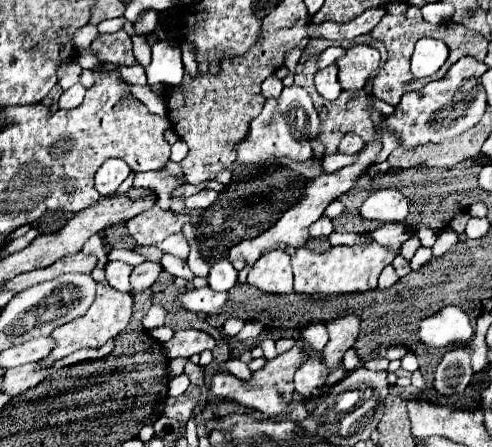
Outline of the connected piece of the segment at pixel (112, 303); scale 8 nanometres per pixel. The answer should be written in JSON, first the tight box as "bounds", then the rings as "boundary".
{"bounds":[39,283,133,367],"boundary":[[[97,283],[97,293],[95,293],[95,301],[91,303],[91,307],[87,309],[87,313],[83,317],[77,317],[73,319],[71,323],[67,325],[61,325],[61,327],[55,327],[51,337],[55,341],[55,347],[53,351],[41,359],[39,363],[45,365],[45,367],[51,367],[55,361],[71,355],[73,351],[79,351],[83,347],[101,347],[103,343],[107,343],[111,337],[117,337],[129,323],[131,319],[131,307],[133,307],[133,295],[131,293],[123,293],[123,291],[117,291],[109,285],[103,285],[103,283]]]}

